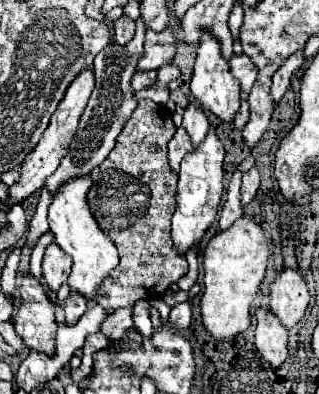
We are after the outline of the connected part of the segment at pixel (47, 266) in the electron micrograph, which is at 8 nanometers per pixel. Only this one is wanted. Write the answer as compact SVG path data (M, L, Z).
M50 244L46 248L44 262L42 262L42 276L46 286L52 292L58 292L58 288L66 282L70 274L70 266L72 266L72 260L66 258L66 254L56 244Z

